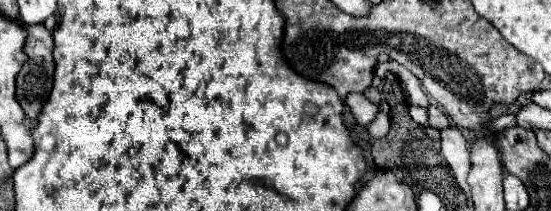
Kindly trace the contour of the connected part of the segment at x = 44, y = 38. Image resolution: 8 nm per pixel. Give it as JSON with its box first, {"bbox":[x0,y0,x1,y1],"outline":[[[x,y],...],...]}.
{"bbox":[17,25,53,125],"outline":[[[43,25],[25,29],[25,53],[29,55],[29,61],[17,75],[17,101],[25,109],[31,125],[37,125],[37,115],[53,89],[53,35]]]}

